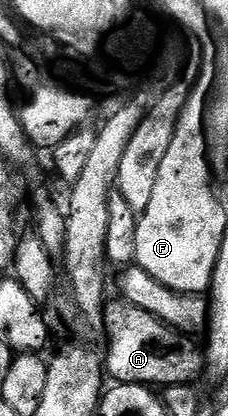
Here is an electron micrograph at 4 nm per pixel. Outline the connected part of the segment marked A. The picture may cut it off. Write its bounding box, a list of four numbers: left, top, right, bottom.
[103,299,206,385]

